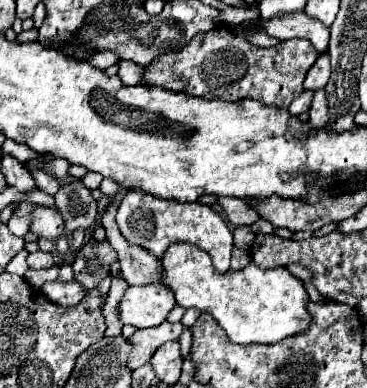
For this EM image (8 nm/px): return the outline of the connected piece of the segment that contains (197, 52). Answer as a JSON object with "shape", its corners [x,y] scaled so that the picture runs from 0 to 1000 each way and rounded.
{"shape":[[[586,67],[569,82],[537,88],[510,119],[477,134],[428,144],[390,175],[395,222],[504,237],[559,258],[706,258],[722,273],[787,278],[826,237],[837,180],[858,165],[864,134],[837,103],[777,103],[738,124],[706,124],[668,98],[635,88],[619,67]]]}

